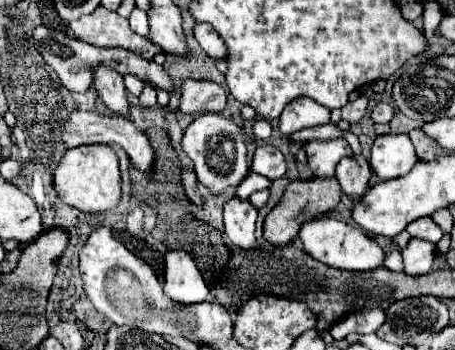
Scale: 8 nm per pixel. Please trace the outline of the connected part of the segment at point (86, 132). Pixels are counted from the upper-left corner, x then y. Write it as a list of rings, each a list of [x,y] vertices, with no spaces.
[[[75,111],[69,115],[69,119],[65,121],[65,131],[63,131],[63,141],[67,143],[67,147],[79,147],[79,145],[91,145],[91,143],[117,143],[125,149],[125,153],[129,155],[131,163],[145,173],[149,179],[153,177],[153,165],[155,165],[155,151],[151,147],[149,137],[137,129],[129,119],[125,117],[105,117],[99,113],[89,113],[89,111]]]

